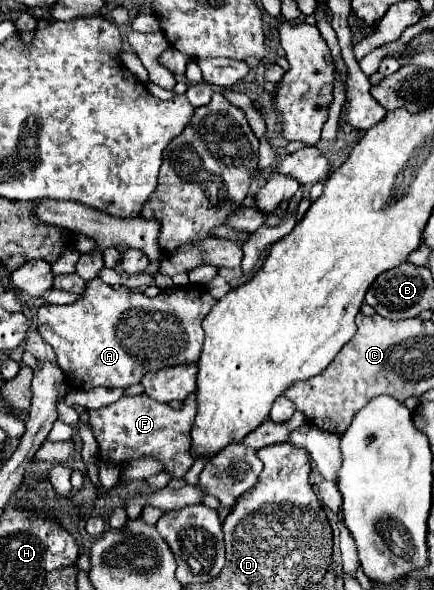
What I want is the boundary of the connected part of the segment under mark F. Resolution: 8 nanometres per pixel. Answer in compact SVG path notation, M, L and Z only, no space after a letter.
M196 392L184 400L182 410L172 410L168 404L160 404L146 394L140 396L122 396L110 406L100 410L90 410L90 426L100 446L100 456L112 460L114 464L128 464L144 454L152 454L164 462L166 472L174 478L182 478L194 464L190 428L198 412Z

